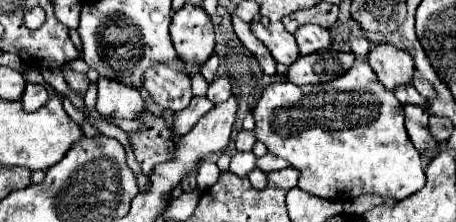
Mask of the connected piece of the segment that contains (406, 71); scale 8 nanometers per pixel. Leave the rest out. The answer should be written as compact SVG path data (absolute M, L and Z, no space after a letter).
M389 43L371 45L367 53L367 63L375 71L377 79L389 91L393 91L397 85L411 83L413 79L413 71L415 71L413 57L409 57L409 53L405 53L403 49L397 49L395 45L389 45Z

